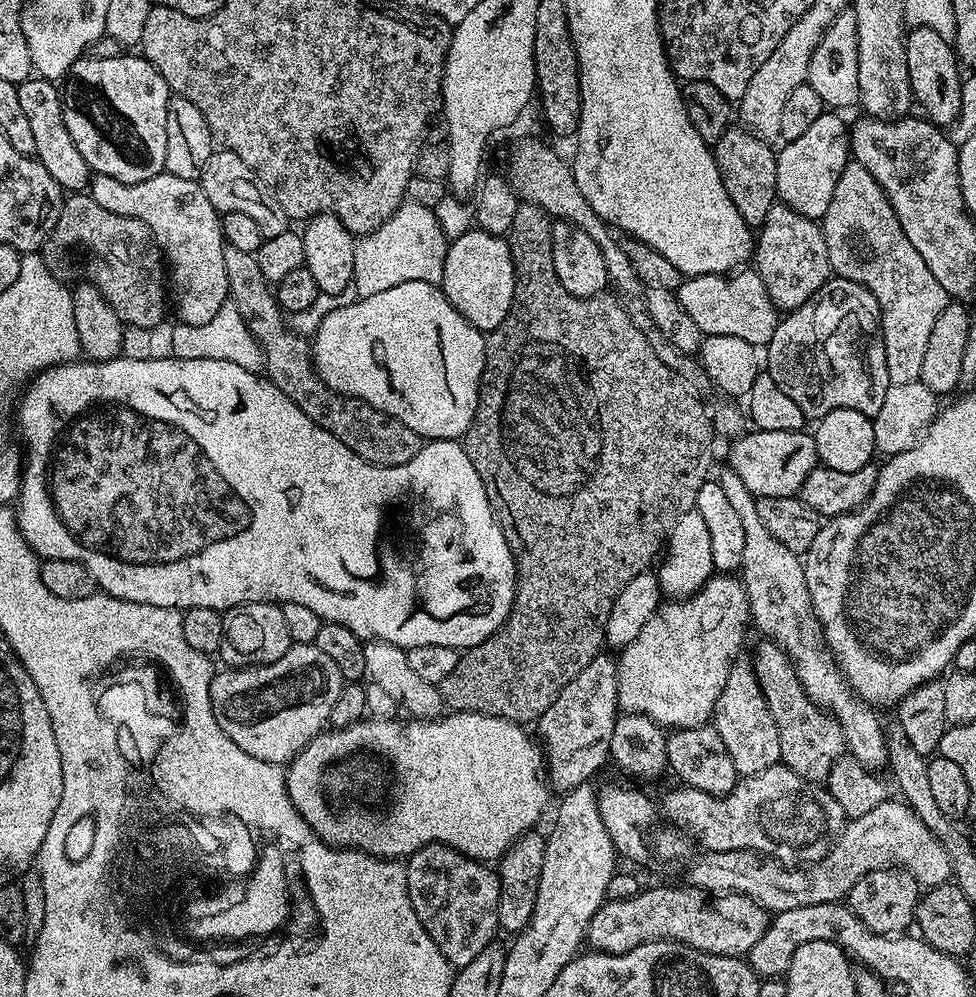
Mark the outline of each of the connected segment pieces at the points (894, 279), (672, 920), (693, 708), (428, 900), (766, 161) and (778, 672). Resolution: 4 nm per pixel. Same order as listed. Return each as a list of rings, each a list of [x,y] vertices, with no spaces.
[[[849,162],[838,178],[838,186],[834,186],[834,198],[830,198],[830,206],[822,218],[828,265],[839,279],[858,282],[874,298],[880,307],[880,333],[884,335],[886,350],[886,370],[889,384],[914,382],[922,374],[922,362],[926,359],[926,345],[930,343],[930,330],[934,330],[934,322],[938,322],[938,314],[946,310],[950,302],[946,290],[940,282],[930,274],[930,269],[920,254],[910,244],[902,226],[895,216],[894,206],[889,202],[882,186],[860,164]]]
[[[645,887],[634,898],[608,900],[598,914],[594,914],[592,925],[588,928],[587,943],[598,952],[622,954],[646,942],[676,940],[706,954],[743,957],[768,929],[770,914],[750,898],[733,892],[706,898],[701,889],[683,887]]]
[[[713,574],[708,581],[692,596],[686,596],[684,599],[673,599],[671,602],[661,603],[656,613],[638,630],[638,638],[630,642],[618,656],[616,669],[618,670],[618,702],[619,711],[640,712],[643,716],[649,716],[653,722],[659,724],[665,730],[675,730],[678,728],[693,728],[699,724],[709,723],[713,712],[716,711],[716,703],[722,694],[722,686],[726,684],[728,671],[732,668],[732,661],[741,655],[740,647],[744,644],[744,627],[749,627],[750,617],[748,615],[748,595],[744,592],[743,583],[732,574]]]
[[[427,844],[419,848],[414,855],[407,857],[408,869],[408,897],[414,906],[414,914],[418,914],[418,922],[434,938],[434,946],[442,950],[442,954],[452,965],[459,970],[471,962],[477,954],[482,954],[488,944],[497,939],[496,932],[501,931],[498,922],[498,898],[500,897],[500,878],[492,872],[487,863],[471,860],[466,854],[454,850],[445,844]]]
[[[730,126],[714,146],[716,165],[722,182],[726,186],[726,194],[730,194],[730,202],[734,202],[738,214],[742,214],[742,218],[749,226],[763,224],[770,206],[777,203],[778,200],[776,152],[768,148],[771,148],[769,141],[752,135],[743,126]]]
[[[764,638],[751,657],[752,671],[755,672],[766,706],[774,714],[780,739],[780,763],[785,764],[794,774],[813,782],[827,781],[834,762],[845,755],[846,749],[838,721],[829,712],[822,711],[802,690],[790,658],[778,645]]]

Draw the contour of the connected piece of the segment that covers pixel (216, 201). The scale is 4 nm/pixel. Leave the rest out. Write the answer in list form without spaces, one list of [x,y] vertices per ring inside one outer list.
[[[227,150],[213,151],[210,162],[206,162],[206,170],[202,170],[198,183],[206,198],[210,198],[210,206],[214,206],[217,212],[247,214],[248,217],[254,218],[265,240],[289,231],[290,221],[282,206],[271,191],[261,184],[260,179],[250,170],[250,166],[246,166],[246,162],[238,158],[238,154]]]

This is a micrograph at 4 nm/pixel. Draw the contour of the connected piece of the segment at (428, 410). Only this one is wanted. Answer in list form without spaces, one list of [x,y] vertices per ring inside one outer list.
[[[428,281],[403,282],[402,285],[393,286],[390,290],[384,290],[382,294],[373,294],[370,297],[356,298],[352,304],[342,306],[341,309],[334,310],[328,314],[311,341],[312,362],[316,365],[316,373],[326,382],[328,388],[333,388],[343,396],[353,396],[370,406],[374,406],[379,412],[390,414],[398,418],[410,430],[414,430],[419,436],[423,436],[425,441],[430,440],[460,440],[468,427],[472,425],[472,420],[476,417],[476,407],[480,397],[480,379],[484,376],[484,359],[486,358],[486,336],[480,332],[446,298],[444,289],[431,284]]]

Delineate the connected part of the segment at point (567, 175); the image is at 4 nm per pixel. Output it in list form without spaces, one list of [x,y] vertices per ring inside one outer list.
[[[524,140],[512,152],[506,179],[523,203],[538,206],[557,221],[574,224],[586,230],[590,238],[594,238],[598,250],[602,250],[602,258],[608,267],[608,279],[613,289],[616,287],[628,296],[641,295],[640,278],[635,273],[634,263],[627,256],[623,243],[612,237],[613,229],[605,220],[598,218],[598,214],[594,214],[594,206],[590,206],[586,198],[582,198],[582,190],[578,190],[578,182],[574,182],[572,165],[565,157],[563,160],[554,149],[547,148],[540,140]]]

